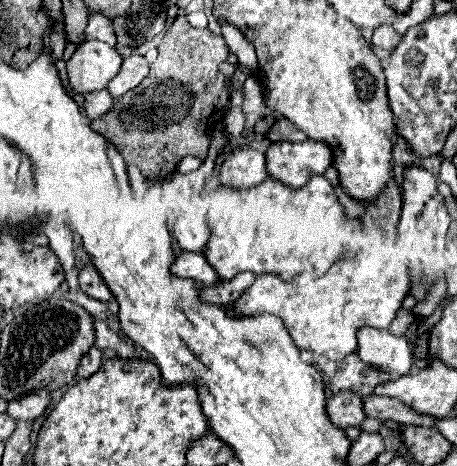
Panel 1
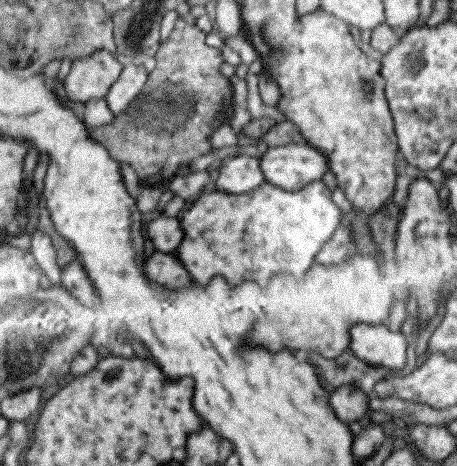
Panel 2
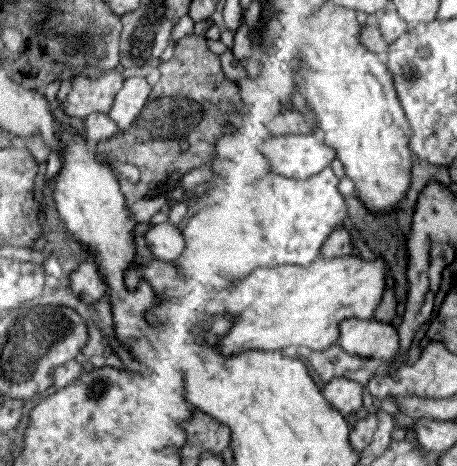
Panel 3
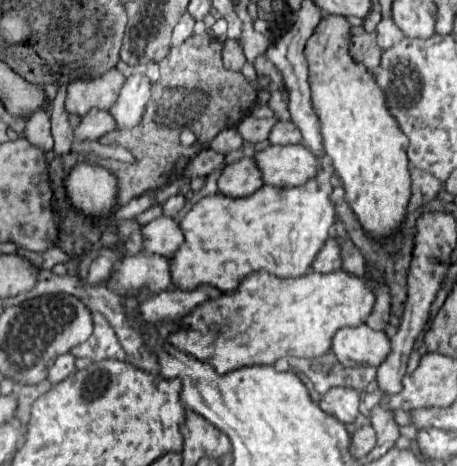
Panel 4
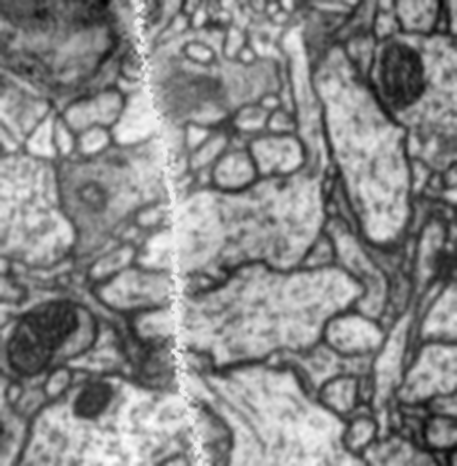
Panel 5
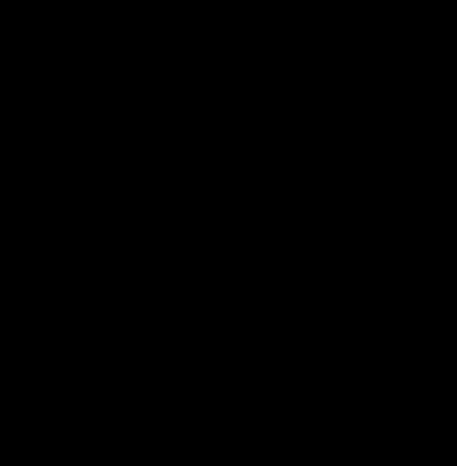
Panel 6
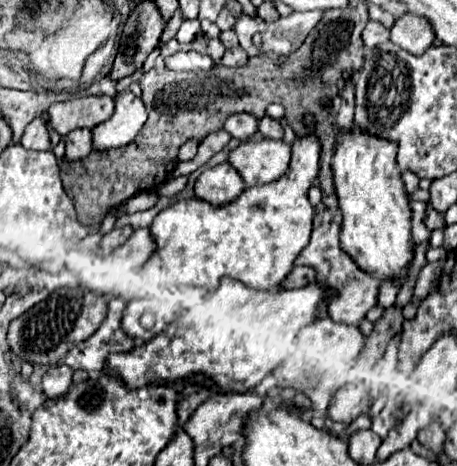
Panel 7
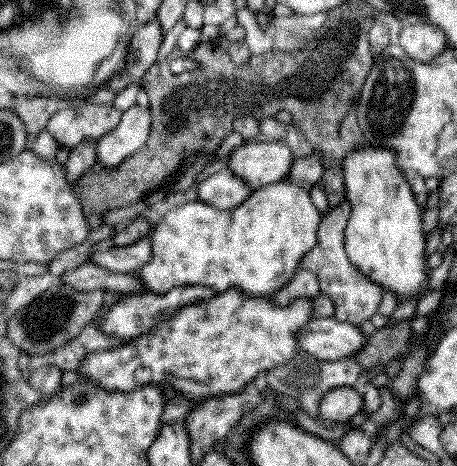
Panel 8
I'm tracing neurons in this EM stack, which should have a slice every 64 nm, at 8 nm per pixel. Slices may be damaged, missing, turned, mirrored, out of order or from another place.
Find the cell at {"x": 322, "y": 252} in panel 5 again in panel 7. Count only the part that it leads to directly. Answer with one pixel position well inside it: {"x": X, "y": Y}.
{"x": 300, "y": 278}

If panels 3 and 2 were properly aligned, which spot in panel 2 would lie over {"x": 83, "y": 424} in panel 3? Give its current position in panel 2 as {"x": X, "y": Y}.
{"x": 95, "y": 413}

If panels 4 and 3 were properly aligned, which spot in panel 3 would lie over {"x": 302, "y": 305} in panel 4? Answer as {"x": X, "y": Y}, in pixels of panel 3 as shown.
{"x": 305, "y": 296}

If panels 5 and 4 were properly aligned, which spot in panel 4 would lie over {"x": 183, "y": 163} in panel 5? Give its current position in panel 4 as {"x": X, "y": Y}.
{"x": 187, "y": 173}

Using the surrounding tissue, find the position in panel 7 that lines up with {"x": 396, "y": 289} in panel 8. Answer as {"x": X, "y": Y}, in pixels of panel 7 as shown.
{"x": 389, "y": 286}

